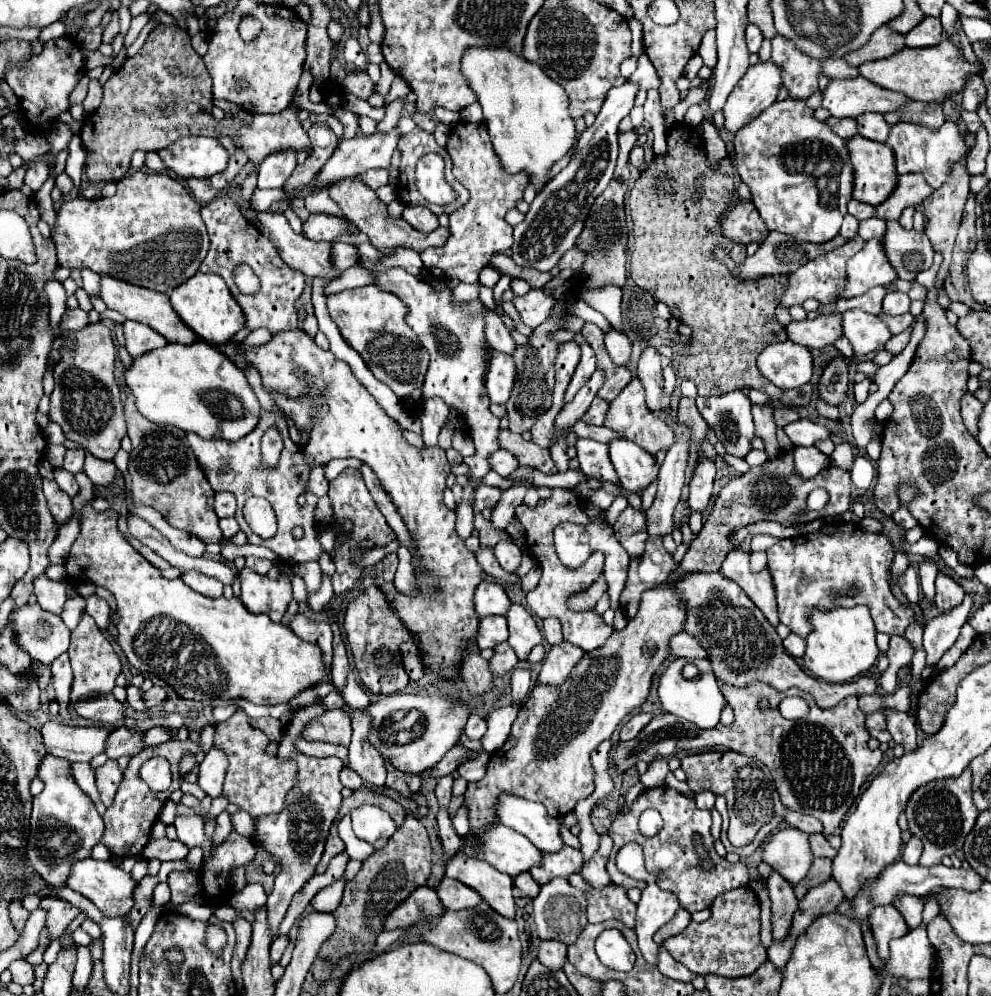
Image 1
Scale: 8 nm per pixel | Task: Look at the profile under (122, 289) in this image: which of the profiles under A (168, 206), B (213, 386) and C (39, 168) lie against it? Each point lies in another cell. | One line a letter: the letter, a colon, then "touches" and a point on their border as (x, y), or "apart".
A: touches (134, 284)
B: touches (183, 344)
C: apart

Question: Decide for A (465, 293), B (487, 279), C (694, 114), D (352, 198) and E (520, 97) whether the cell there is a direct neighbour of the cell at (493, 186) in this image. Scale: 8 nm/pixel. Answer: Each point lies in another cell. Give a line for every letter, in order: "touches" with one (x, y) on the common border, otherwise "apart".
A: touches (470, 282)
B: touches (480, 272)
C: apart
D: touches (440, 245)
E: touches (497, 156)

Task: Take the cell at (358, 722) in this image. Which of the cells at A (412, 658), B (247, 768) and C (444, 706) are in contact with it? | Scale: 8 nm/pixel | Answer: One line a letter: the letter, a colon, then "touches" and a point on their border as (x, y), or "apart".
A: apart
B: apart
C: touches (368, 741)

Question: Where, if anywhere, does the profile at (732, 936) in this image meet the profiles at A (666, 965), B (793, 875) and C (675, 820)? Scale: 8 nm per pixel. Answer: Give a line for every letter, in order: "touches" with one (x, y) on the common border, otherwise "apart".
A: touches (678, 961)
B: apart
C: touches (726, 891)

